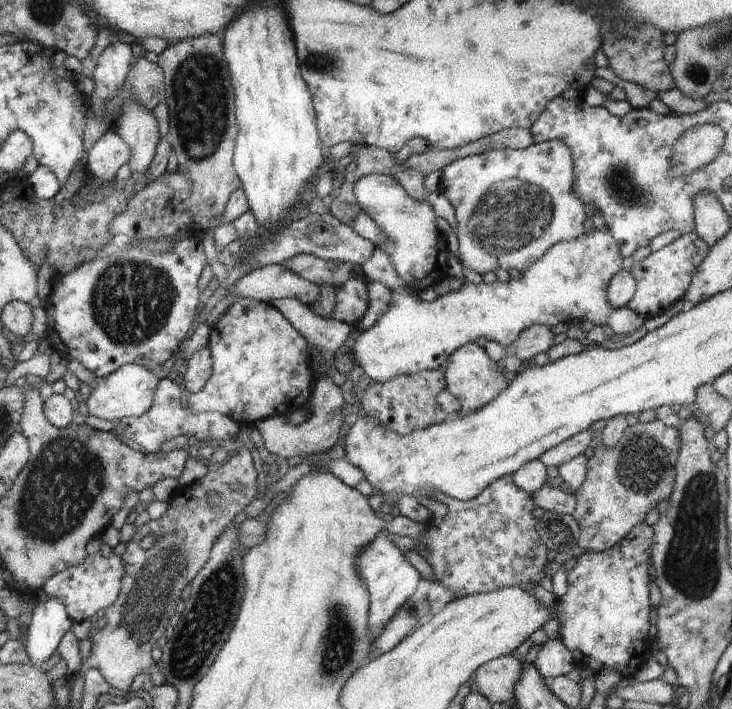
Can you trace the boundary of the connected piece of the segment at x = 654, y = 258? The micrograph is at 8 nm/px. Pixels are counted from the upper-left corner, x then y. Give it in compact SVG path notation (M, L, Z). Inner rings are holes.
M695 232L680 236L661 250L651 252L642 261L634 261L631 268L636 280L636 292L626 307L645 319L660 316L678 300L683 299L686 290L702 259L706 258L709 246Z

